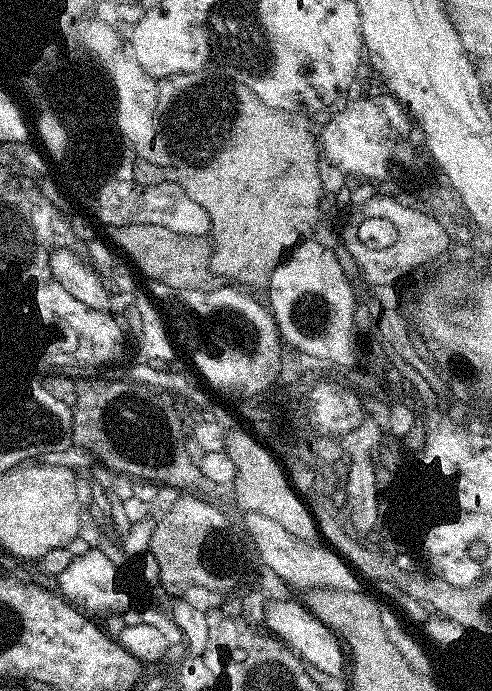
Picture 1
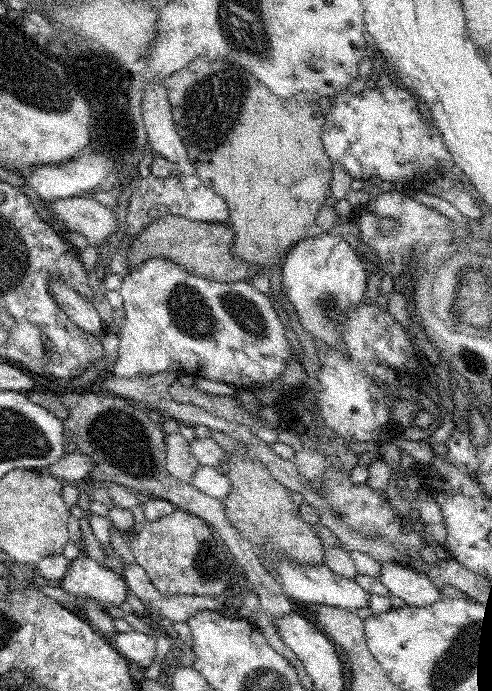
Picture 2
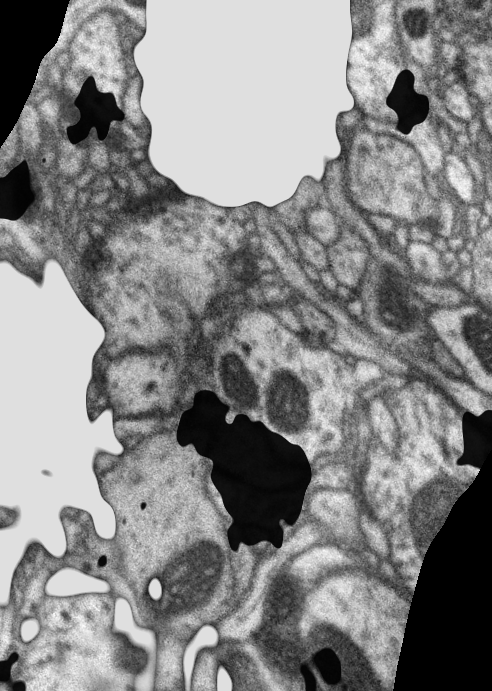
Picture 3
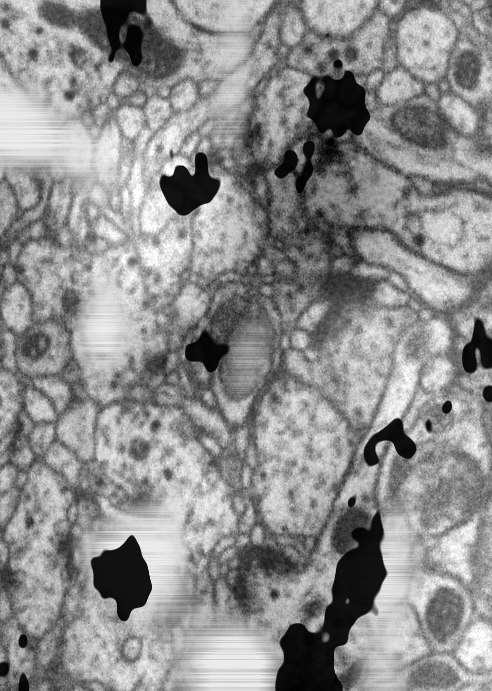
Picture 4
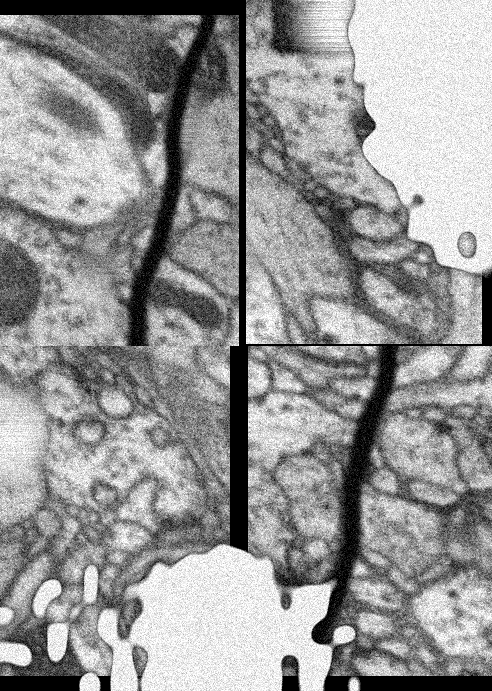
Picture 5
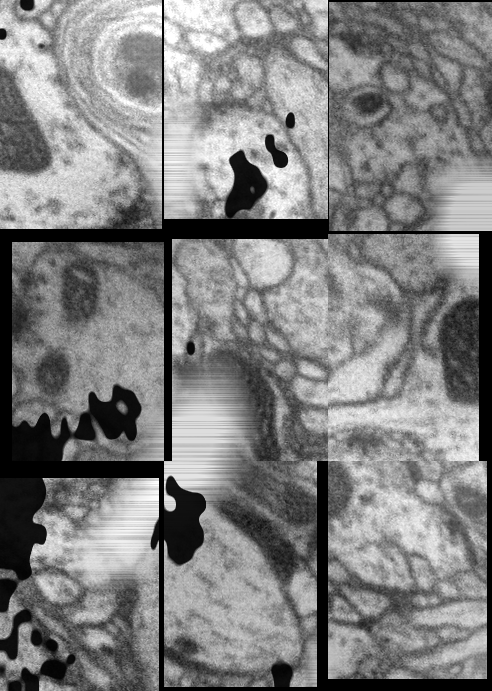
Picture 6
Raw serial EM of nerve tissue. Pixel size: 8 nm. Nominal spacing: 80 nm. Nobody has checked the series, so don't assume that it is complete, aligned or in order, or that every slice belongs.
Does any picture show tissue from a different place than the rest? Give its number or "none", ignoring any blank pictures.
4

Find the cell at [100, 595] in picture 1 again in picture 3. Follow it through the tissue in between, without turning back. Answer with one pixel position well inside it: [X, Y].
[460, 180]

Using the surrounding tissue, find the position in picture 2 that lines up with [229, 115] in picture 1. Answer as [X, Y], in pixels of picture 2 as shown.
[237, 109]

